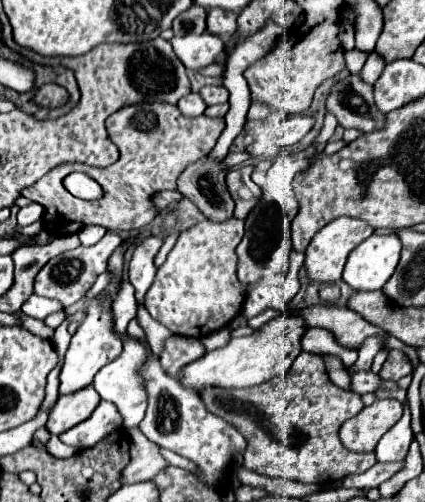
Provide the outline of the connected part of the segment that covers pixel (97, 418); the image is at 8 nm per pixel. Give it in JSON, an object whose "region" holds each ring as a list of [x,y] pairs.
{"region":[[[100,400],[100,406],[94,408],[90,418],[70,428],[66,434],[60,436],[60,440],[76,450],[82,450],[100,442],[118,426],[122,426],[122,416],[118,414],[116,406],[112,402]]]}

